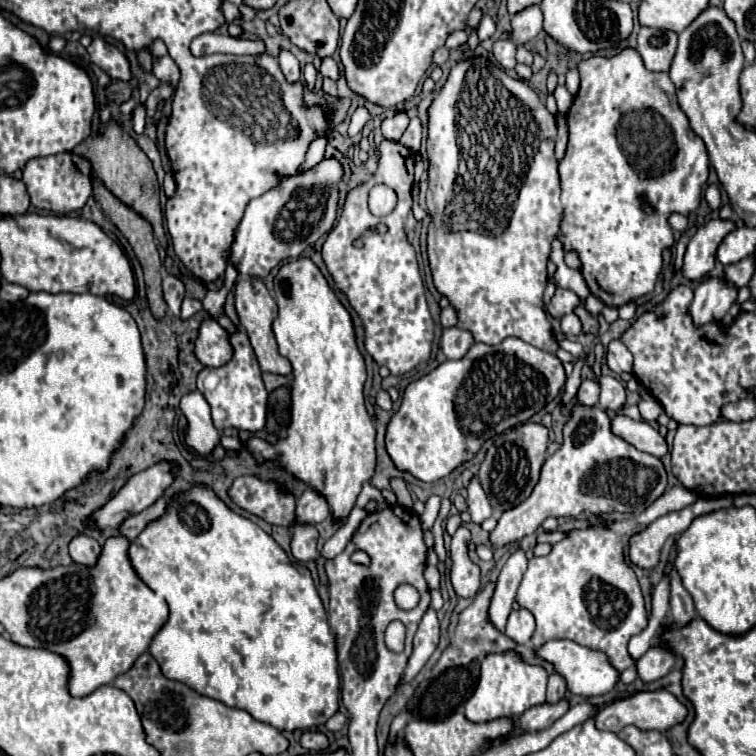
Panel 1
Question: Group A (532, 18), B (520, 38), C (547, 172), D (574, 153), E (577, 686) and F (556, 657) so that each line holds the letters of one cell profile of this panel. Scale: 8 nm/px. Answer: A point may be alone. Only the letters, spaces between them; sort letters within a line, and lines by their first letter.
A B
C
D
E F

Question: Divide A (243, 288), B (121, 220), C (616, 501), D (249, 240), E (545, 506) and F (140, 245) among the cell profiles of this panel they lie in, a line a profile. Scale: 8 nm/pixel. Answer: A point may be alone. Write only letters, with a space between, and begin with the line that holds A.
A
B F
C E
D

